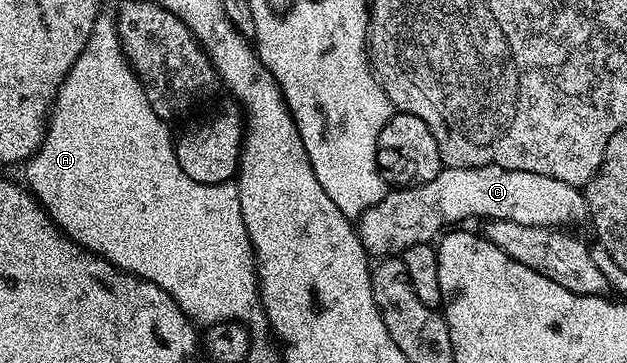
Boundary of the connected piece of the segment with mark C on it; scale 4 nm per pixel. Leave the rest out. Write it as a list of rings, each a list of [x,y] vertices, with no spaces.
[[[444,167],[433,181],[388,190],[383,199],[377,201],[377,205],[358,217],[357,230],[368,256],[395,257],[418,243],[431,243],[444,229],[462,224],[459,222],[470,215],[475,219],[483,219],[482,221],[504,219],[517,221],[521,225],[556,229],[571,229],[574,223],[586,224],[589,219],[586,194],[573,185],[565,185],[565,181],[557,181],[557,177],[545,177],[541,173],[525,173],[504,167]]]

